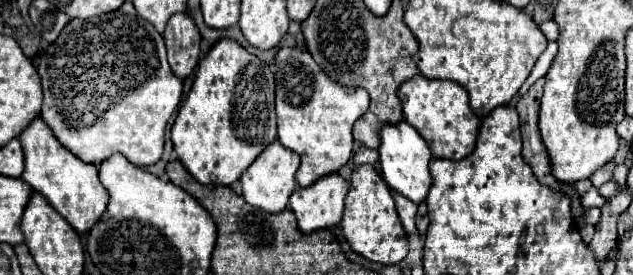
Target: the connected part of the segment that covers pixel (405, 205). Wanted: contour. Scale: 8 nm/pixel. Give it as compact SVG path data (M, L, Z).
M392 190L392 196L394 196L394 200L396 200L396 210L398 210L398 214L400 214L400 220L402 220L404 230L406 230L408 234L416 232L416 226L414 226L414 218L416 218L416 204L414 204L414 202L410 202L408 198L404 198L402 194L394 192L394 190Z

